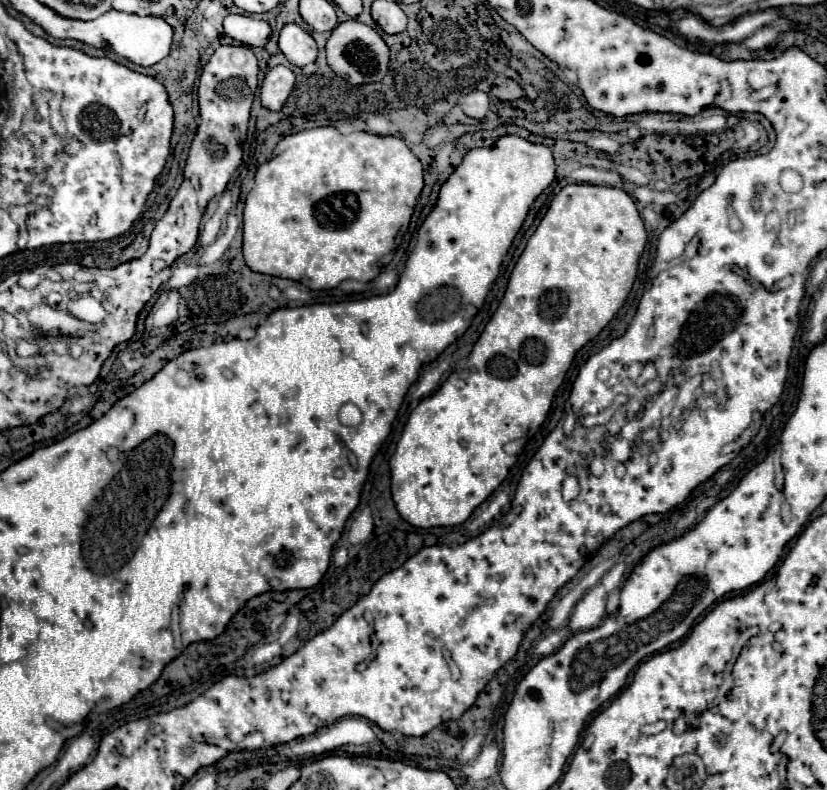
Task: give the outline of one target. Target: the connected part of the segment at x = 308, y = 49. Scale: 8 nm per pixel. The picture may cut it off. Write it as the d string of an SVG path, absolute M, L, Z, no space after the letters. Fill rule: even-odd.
M289 23L281 29L279 49L289 59L289 63L297 67L305 67L317 59L315 39L295 23Z

